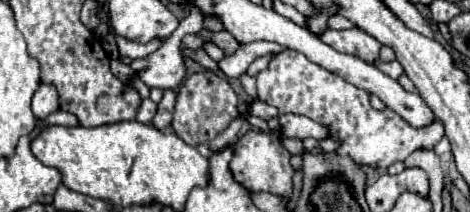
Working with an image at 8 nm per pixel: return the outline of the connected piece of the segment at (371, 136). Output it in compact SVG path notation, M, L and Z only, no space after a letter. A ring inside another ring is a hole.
M293 50L279 52L269 68L257 74L257 96L275 106L279 114L303 114L315 122L331 126L331 134L341 140L339 154L351 156L361 166L387 170L393 162L405 160L417 148L433 148L443 138L441 122L413 128L389 108L379 112L369 104L369 92L355 88Z

